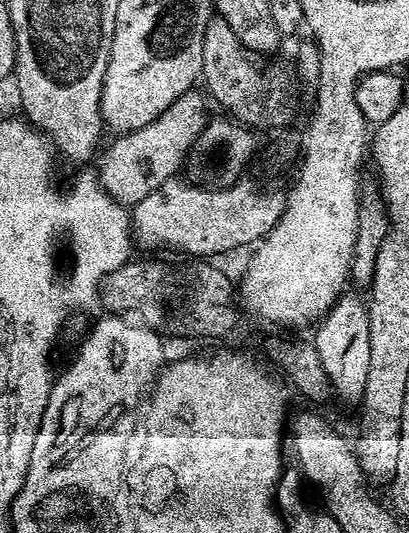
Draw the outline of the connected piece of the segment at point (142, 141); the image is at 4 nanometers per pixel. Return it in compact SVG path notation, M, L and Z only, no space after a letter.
M200 90L187 91L179 96L163 113L159 113L159 117L155 117L155 121L151 121L151 125L143 125L143 129L135 129L134 131L118 134L114 138L117 140L102 153L101 160L98 161L97 167L95 166L95 174L101 183L101 188L116 203L121 204L126 209L132 208L134 203L143 201L143 197L147 197L147 193L160 191L161 186L167 180L174 178L178 174L177 169L180 165L182 168L187 154L192 150L193 143L202 128L205 127L207 122L205 103L207 104L206 96Z

